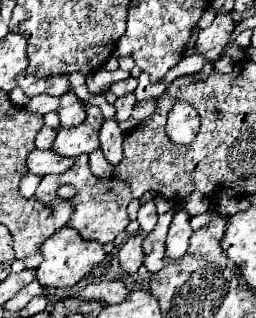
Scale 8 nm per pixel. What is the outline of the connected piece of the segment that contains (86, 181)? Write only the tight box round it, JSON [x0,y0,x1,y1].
[35,155,133,245]

